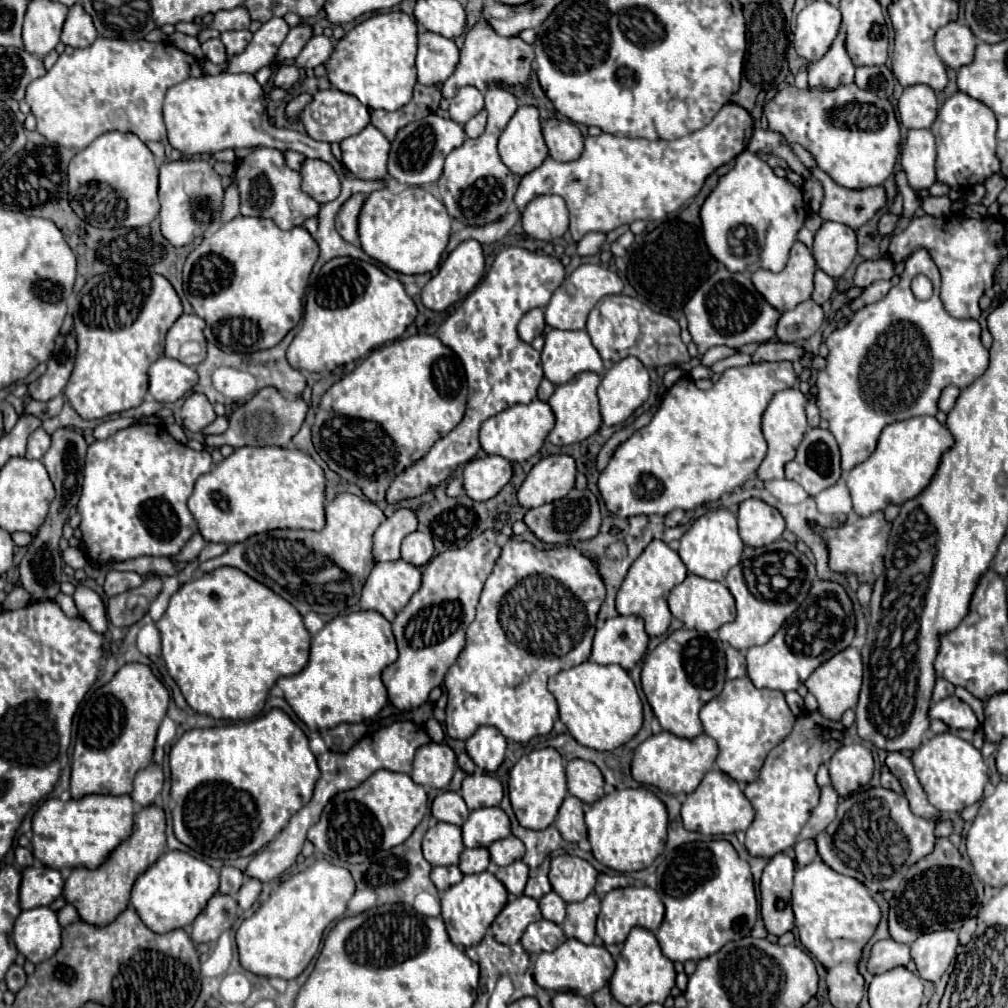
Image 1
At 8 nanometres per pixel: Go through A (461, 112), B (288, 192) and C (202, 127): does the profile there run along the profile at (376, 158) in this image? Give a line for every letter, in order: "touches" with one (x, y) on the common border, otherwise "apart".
A: apart
B: apart
C: touches (347, 168)

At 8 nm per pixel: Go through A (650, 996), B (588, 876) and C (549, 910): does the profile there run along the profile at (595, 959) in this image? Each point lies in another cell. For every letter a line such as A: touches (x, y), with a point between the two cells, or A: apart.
A: touches (612, 973)
B: apart
C: apart

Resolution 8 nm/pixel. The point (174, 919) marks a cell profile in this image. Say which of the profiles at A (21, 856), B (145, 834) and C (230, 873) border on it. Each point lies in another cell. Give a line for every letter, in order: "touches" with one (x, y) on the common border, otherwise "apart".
A: apart
B: touches (142, 872)
C: touches (219, 882)

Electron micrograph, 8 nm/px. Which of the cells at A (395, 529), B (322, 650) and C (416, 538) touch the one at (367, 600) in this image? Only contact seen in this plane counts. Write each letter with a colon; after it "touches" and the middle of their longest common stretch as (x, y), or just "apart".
A: touches (387, 561)
B: touches (377, 612)
C: touches (410, 563)

